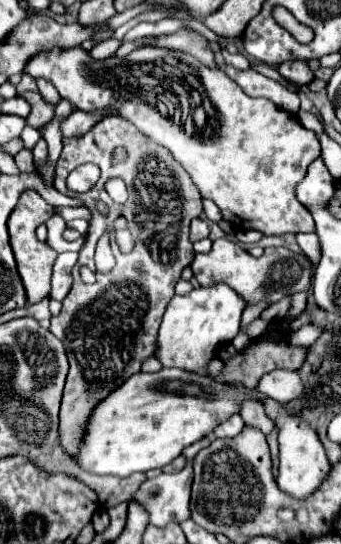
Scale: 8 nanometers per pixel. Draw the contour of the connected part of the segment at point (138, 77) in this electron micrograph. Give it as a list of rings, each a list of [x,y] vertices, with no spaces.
[[[74,46],[74,48],[52,48],[52,50],[46,50],[46,52],[40,52],[36,54],[34,58],[30,58],[24,66],[24,74],[32,76],[32,78],[44,78],[48,82],[52,82],[58,90],[58,94],[66,100],[70,100],[70,104],[76,108],[76,110],[82,110],[82,112],[96,112],[96,110],[114,110],[114,114],[118,114],[120,118],[128,120],[130,124],[134,124],[146,138],[150,138],[152,142],[164,146],[172,158],[176,162],[182,164],[182,168],[190,174],[194,186],[200,190],[200,194],[204,198],[210,198],[214,204],[218,204],[220,212],[222,212],[222,218],[232,222],[234,226],[242,226],[244,230],[260,230],[264,232],[266,236],[270,234],[286,234],[286,232],[314,232],[314,220],[312,220],[312,214],[294,198],[294,186],[296,182],[300,182],[306,174],[306,168],[312,160],[316,160],[320,156],[320,142],[318,142],[318,136],[304,128],[294,114],[278,108],[274,102],[270,102],[268,98],[252,98],[248,96],[226,72],[222,70],[210,70],[208,66],[200,64],[194,56],[190,54],[184,54],[184,52],[174,52],[174,50],[164,50],[164,48],[152,48],[152,46],[146,46],[146,48],[138,48],[138,50],[132,50],[128,56],[124,58],[118,58],[118,56],[108,56],[104,60],[96,60],[90,56],[90,50],[84,50],[82,46]]]

